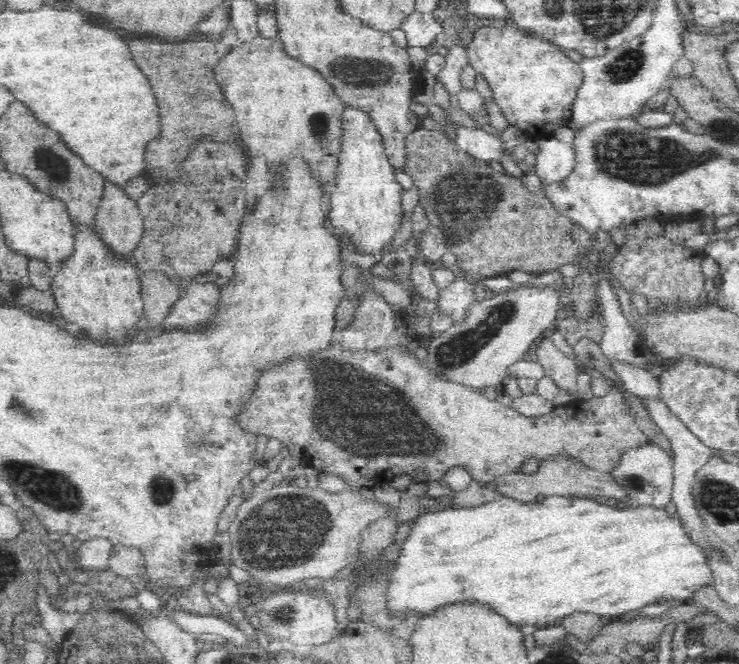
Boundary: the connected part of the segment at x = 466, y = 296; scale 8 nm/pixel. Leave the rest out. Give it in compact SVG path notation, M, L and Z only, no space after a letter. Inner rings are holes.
M454 278L454 282L444 288L444 290L439 289L439 299L437 302L437 313L447 315L453 319L453 324L458 324L466 318L466 310L471 307L471 305L476 301L475 295L475 285L470 284L462 278Z

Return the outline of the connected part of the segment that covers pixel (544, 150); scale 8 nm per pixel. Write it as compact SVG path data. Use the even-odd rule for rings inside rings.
M554 137L538 143L539 152L534 161L535 175L542 181L542 189L552 183L562 182L574 171L574 147Z

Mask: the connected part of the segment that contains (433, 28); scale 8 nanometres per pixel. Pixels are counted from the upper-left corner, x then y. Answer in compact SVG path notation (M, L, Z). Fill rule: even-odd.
M414 11L406 17L400 28L407 37L407 46L429 47L443 31L443 26L433 13Z

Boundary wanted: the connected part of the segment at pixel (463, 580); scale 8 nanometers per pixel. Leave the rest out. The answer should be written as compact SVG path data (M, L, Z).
M547 495L532 502L520 502L505 496L497 496L486 504L455 509L440 509L435 512L422 512L411 523L411 530L406 540L401 545L400 558L396 560L396 568L392 571L392 584L388 588L388 608L390 611L402 612L402 610L418 610L420 614L426 614L426 610L434 610L434 606L442 606L446 602L464 602L466 598L474 598L474 602L486 602L488 606L494 606L498 614L510 618L516 626L524 624L539 628L554 626L564 617L578 612L588 612L613 619L631 611L638 611L649 604L692 602L692 598L702 592L702 588L710 586L714 588L714 572L709 565L709 557L706 556L700 546L694 546L692 538L682 526L682 518L679 512L668 514L665 508L644 506L640 504L626 503L624 508L612 508L612 506L598 504L593 498L578 495Z

